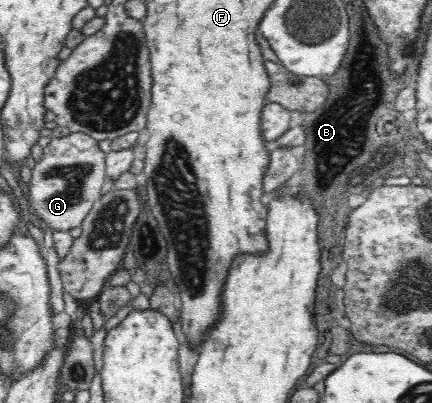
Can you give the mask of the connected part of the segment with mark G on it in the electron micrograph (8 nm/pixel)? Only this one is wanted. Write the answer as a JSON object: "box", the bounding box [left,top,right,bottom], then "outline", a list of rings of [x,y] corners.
{"box":[23,133,106,232],"outline":[[[70,133],[52,138],[42,148],[42,156],[36,161],[30,176],[30,186],[23,199],[28,203],[29,215],[40,219],[41,227],[53,232],[69,232],[81,228],[96,200],[101,198],[106,180],[106,153],[98,147],[98,141],[88,134]]]}

